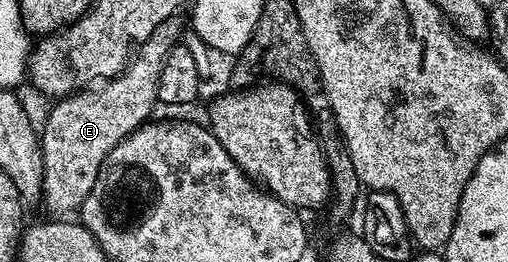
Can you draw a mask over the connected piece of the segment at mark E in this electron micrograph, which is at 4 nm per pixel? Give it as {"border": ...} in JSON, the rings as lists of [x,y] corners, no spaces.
{"border":[[[177,20],[160,23],[144,44],[137,46],[132,60],[117,77],[109,78],[97,87],[67,95],[57,102],[58,106],[40,125],[42,148],[42,195],[47,214],[70,215],[81,210],[84,199],[92,191],[100,175],[106,156],[129,133],[135,133],[141,125],[151,120],[150,112],[159,104],[158,80],[162,60],[173,49],[180,37]]]}

